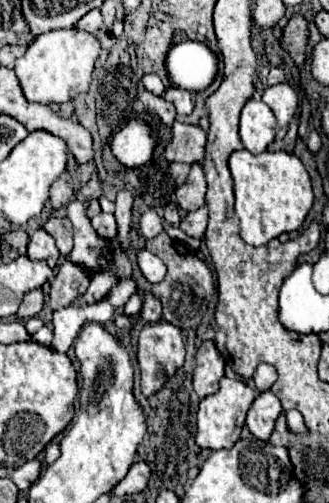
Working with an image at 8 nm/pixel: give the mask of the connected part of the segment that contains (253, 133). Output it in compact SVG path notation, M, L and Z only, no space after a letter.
M250 99L244 105L240 119L244 149L254 155L264 153L276 135L276 117L270 107L260 99Z

